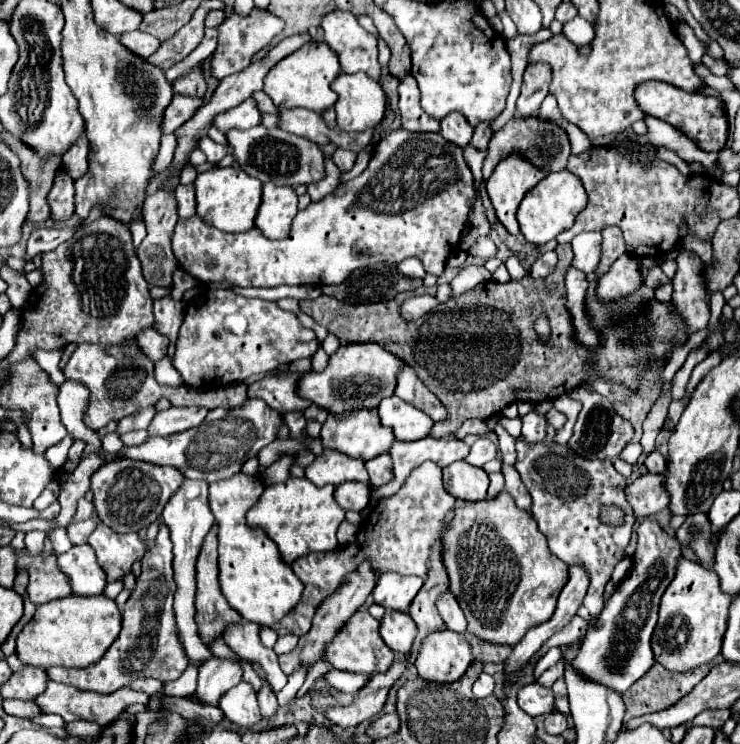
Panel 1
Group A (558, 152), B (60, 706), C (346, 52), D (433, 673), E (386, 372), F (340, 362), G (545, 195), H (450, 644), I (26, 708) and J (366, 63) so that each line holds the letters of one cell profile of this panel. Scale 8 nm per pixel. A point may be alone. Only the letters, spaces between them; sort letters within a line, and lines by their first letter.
A
B
C J
D H
E F
G
I

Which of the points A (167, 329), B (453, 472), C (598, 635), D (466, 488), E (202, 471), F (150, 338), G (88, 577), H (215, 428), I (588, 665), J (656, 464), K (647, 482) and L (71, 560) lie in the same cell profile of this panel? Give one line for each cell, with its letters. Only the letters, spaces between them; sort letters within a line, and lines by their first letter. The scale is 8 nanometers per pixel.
A
B D
C I
E H
F
G L
J
K

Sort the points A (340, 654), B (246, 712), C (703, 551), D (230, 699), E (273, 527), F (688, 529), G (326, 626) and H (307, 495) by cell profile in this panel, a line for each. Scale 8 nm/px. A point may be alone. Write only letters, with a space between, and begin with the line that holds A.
A
B D
C F
E H
G

